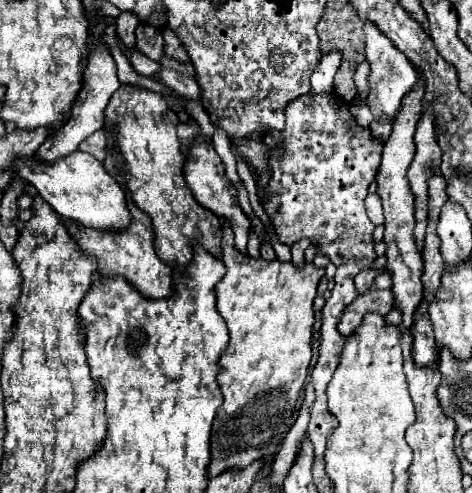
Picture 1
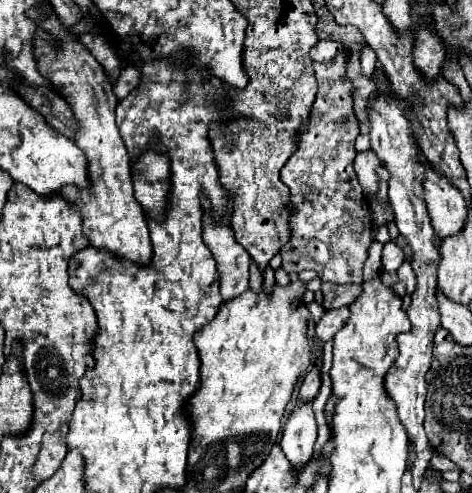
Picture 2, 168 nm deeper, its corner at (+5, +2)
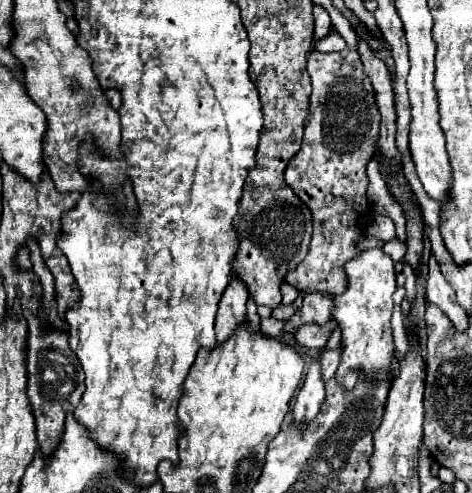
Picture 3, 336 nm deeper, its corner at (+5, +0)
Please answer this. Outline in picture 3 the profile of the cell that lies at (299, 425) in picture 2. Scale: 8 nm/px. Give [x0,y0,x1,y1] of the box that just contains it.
[293,360,325,422]

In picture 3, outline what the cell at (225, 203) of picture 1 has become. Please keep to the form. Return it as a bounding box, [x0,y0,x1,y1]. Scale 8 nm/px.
[215,280,249,344]

